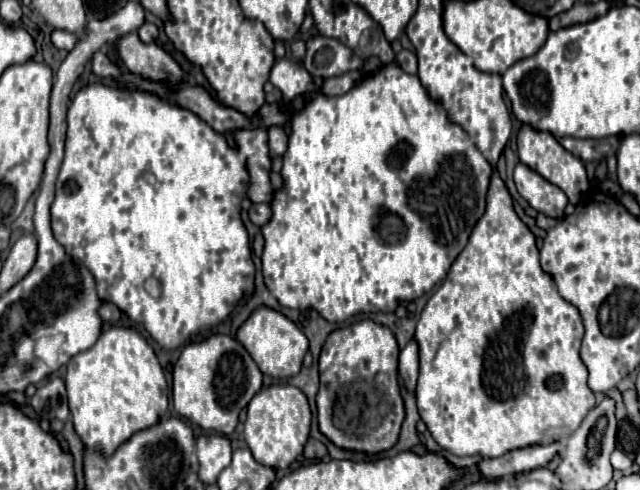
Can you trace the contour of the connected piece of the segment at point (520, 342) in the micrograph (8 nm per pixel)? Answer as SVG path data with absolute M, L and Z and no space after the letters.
M494 171L490 191L488 191L486 213L482 215L482 219L474 227L466 249L452 263L446 281L428 299L428 303L420 315L420 321L416 325L414 339L418 341L418 347L420 347L420 377L418 377L418 385L416 385L416 399L418 399L418 411L420 411L422 421L428 425L436 443L454 455L482 455L484 459L494 459L494 457L502 457L504 453L508 453L512 449L540 445L540 443L548 445L552 441L566 441L566 437L570 437L570 433L574 433L578 429L582 419L588 415L588 411L592 407L596 407L596 397L586 383L586 365L580 359L582 337L584 337L584 323L582 323L578 309L574 305L570 305L568 301L564 301L556 293L552 277L542 273L542 267L538 261L536 239L526 229L526 225L518 219L518 215L514 213L512 197L510 197L504 181Z

